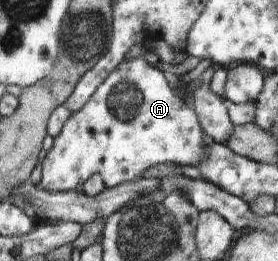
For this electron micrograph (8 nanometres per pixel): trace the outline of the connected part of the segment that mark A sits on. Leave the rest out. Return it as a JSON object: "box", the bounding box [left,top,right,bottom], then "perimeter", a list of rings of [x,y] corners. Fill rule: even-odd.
{"box":[40,56,209,192],"perimeter":[[[139,56],[133,58],[130,61],[121,61],[111,73],[108,74],[107,79],[95,90],[95,93],[91,95],[91,99],[70,116],[70,119],[66,121],[65,127],[62,129],[61,135],[54,138],[54,143],[52,148],[47,152],[47,157],[42,159],[43,163],[41,165],[41,181],[40,185],[43,189],[51,192],[65,192],[69,190],[74,190],[77,185],[81,185],[90,179],[90,176],[94,176],[95,173],[101,175],[103,183],[106,188],[117,187],[122,183],[127,183],[127,181],[137,181],[143,177],[143,173],[157,165],[157,163],[175,163],[175,165],[192,165],[199,166],[202,161],[206,159],[207,145],[209,144],[209,137],[207,137],[205,131],[203,131],[202,124],[198,120],[198,114],[192,108],[188,100],[182,97],[178,93],[178,90],[172,88],[165,77],[164,72],[160,71],[157,65],[152,64],[152,59],[150,57]]]}

